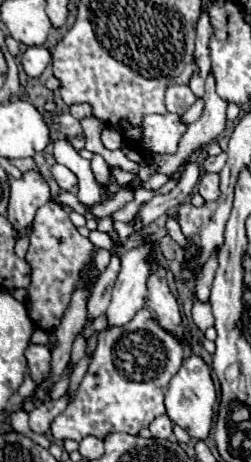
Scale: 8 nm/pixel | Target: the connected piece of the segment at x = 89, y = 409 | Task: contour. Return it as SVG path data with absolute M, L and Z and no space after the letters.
M140 308L124 326L108 326L98 334L92 364L80 382L74 402L52 420L52 436L56 440L72 438L80 442L86 436L104 438L110 432L138 434L156 416L166 414L164 394L186 354L190 354L188 344L168 334L148 308Z

